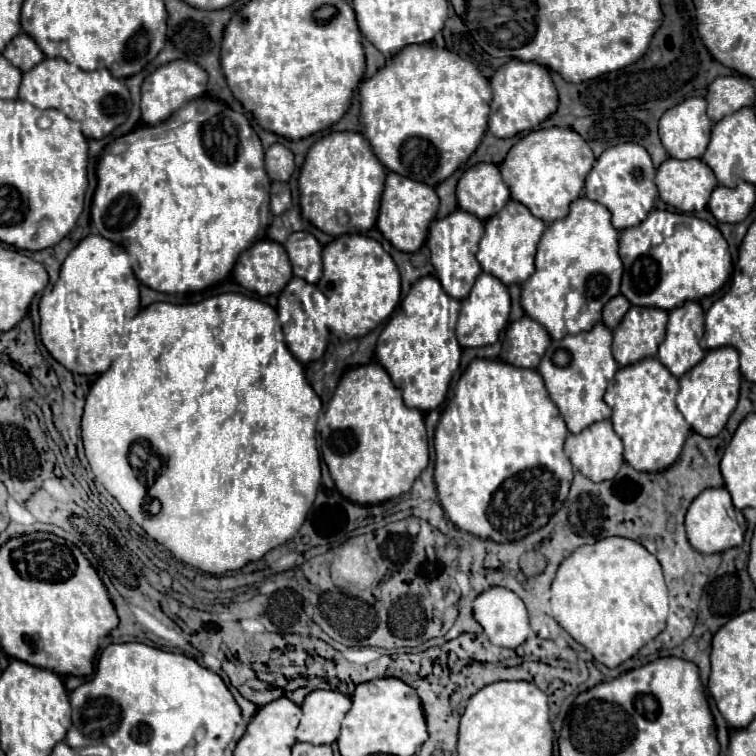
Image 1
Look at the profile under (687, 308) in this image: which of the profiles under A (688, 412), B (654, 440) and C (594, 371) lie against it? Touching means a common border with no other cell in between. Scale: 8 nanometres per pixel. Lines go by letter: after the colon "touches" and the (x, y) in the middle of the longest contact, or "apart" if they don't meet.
A: touches (693, 366)
B: touches (666, 367)
C: apart

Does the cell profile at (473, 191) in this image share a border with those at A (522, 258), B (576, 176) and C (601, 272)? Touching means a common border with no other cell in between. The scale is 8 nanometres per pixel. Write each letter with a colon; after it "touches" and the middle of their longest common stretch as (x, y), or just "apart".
A: touches (498, 211)
B: touches (504, 181)
C: apart

